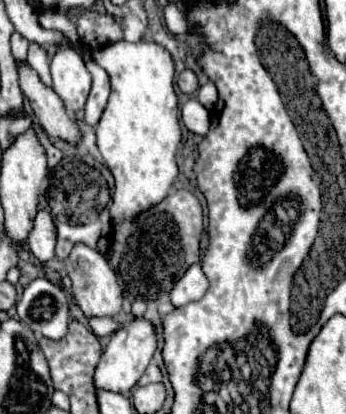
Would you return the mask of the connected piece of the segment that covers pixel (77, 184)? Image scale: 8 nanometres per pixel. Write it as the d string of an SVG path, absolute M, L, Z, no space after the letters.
M72 156L64 158L56 168L48 172L50 188L48 188L48 204L50 214L56 224L56 258L66 260L72 246L78 242L96 248L106 254L112 242L112 222L108 214L108 204L114 188L114 178L110 170L92 156Z

